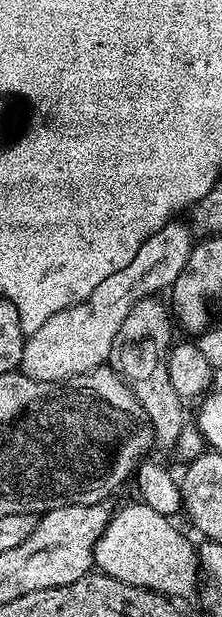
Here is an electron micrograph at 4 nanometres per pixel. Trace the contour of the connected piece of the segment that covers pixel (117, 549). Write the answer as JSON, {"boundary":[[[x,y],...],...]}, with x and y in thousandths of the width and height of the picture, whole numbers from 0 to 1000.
{"boundary":[[[640,815],[523,823],[428,882],[423,921],[545,945],[680,955],[757,971],[851,966],[874,955],[883,959],[905,942],[896,900],[869,877],[860,883],[856,874],[788,848],[775,840]]]}

